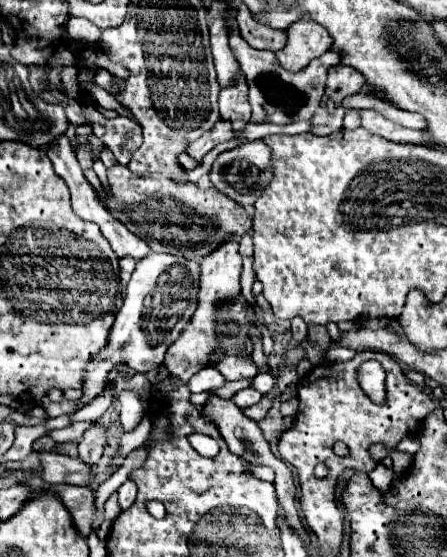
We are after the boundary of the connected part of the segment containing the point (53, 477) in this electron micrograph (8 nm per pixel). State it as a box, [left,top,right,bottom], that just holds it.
[41,451,97,485]

